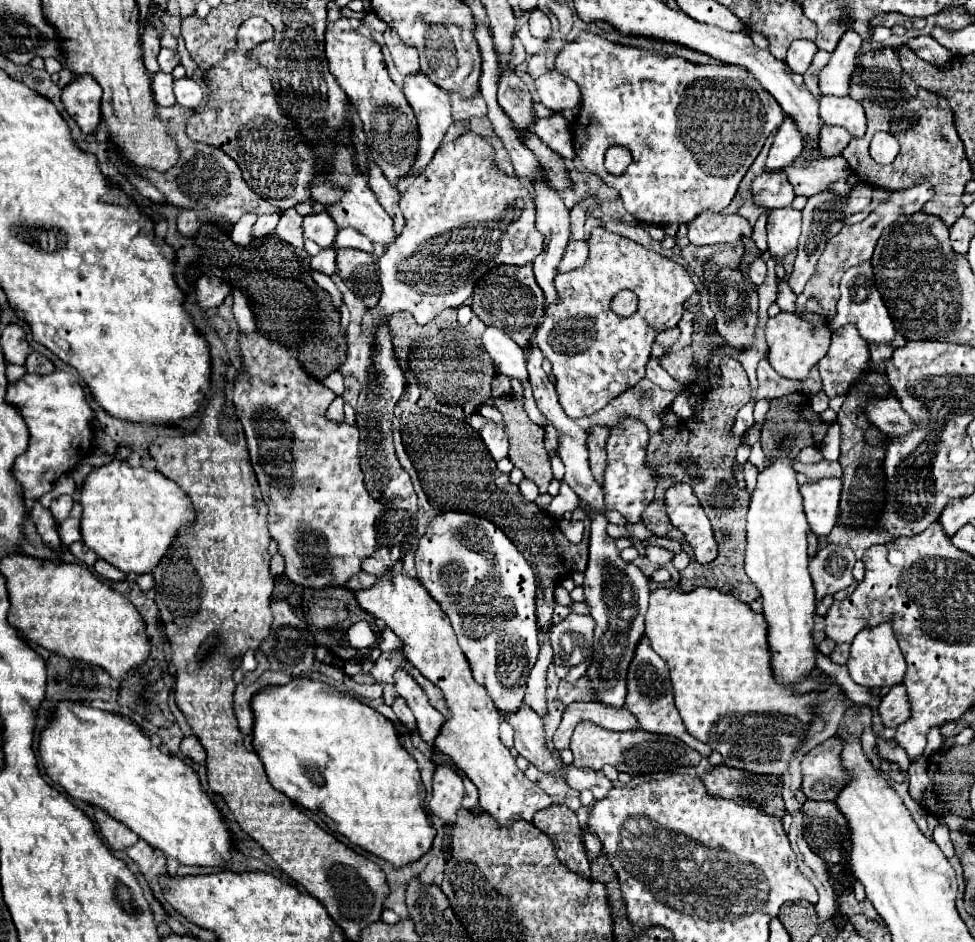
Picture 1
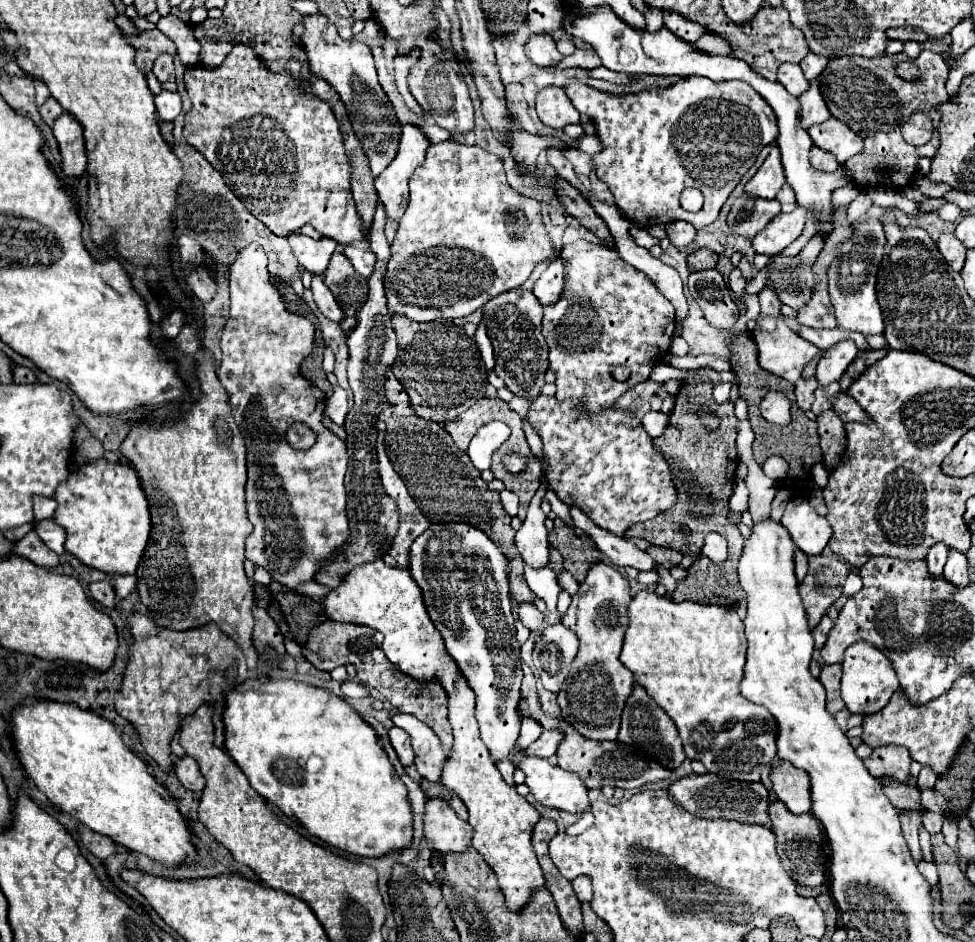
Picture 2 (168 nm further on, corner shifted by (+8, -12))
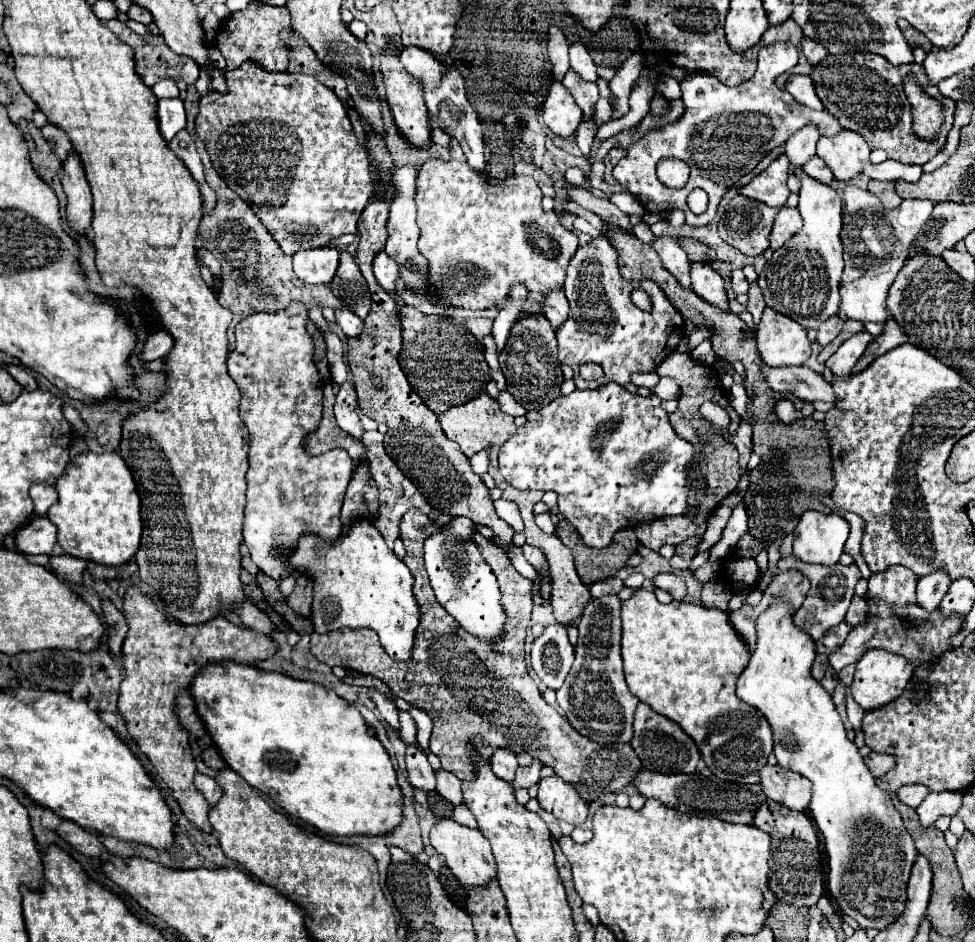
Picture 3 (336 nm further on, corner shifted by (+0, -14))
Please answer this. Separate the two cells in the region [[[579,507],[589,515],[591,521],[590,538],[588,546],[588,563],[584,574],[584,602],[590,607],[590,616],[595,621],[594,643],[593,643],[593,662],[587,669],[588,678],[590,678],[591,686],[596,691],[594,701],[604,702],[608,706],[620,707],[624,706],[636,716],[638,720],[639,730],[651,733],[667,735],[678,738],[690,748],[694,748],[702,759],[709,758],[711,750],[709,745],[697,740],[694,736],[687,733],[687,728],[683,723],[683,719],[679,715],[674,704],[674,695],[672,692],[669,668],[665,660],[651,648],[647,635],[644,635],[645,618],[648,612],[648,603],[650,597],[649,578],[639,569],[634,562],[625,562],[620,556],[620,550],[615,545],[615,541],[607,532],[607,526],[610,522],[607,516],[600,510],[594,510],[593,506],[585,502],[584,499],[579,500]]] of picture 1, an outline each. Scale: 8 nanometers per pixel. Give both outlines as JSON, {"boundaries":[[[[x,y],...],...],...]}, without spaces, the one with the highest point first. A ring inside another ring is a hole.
{"boundaries":[[[[579,500],[579,507],[589,515],[591,521],[588,546],[588,563],[584,574],[584,602],[590,607],[590,616],[595,621],[593,662],[587,669],[591,686],[596,691],[594,701],[608,706],[624,706],[626,700],[626,676],[629,663],[634,656],[634,648],[644,636],[645,618],[650,597],[649,578],[634,562],[625,562],[620,550],[607,532],[610,522],[600,510]]],[[[647,635],[641,637],[634,648],[634,656],[631,663],[629,663],[626,676],[626,688],[624,705],[632,712],[633,716],[636,716],[640,731],[678,738],[690,748],[694,748],[698,754],[701,754],[702,759],[709,758],[709,754],[714,750],[711,750],[709,745],[687,733],[683,719],[674,704],[669,668],[665,660],[662,660],[661,656],[653,651]]]]}

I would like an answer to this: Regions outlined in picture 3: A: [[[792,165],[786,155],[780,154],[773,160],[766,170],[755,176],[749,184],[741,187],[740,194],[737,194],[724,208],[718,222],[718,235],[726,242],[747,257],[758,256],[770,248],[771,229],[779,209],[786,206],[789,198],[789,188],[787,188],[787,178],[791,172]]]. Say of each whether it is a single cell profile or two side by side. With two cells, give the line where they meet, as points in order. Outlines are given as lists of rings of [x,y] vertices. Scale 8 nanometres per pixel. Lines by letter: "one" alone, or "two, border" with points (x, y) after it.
A: two, border (740, 193), (759, 201), (778, 209)

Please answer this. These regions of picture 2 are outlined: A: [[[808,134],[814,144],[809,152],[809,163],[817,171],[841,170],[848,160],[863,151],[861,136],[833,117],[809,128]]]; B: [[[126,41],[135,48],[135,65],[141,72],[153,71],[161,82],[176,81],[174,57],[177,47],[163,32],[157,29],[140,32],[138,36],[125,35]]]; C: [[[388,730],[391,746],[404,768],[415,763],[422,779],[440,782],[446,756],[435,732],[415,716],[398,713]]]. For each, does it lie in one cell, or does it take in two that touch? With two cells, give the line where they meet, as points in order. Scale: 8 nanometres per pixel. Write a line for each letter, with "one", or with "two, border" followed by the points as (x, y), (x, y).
A: two, border (814, 146), (816, 145), (821, 150), (828, 151), (841, 168)
B: two, border (173, 57), (168, 53), (162, 53), (153, 62), (152, 70)
C: two, border (393, 725), (400, 727), (409, 737), (414, 754), (414, 762)

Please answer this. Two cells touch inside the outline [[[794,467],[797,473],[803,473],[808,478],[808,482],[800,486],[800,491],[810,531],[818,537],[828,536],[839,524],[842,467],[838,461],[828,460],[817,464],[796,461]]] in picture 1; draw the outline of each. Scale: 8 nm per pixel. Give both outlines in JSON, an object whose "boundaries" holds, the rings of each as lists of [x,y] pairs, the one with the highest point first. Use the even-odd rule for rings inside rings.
{"boundaries":[[[[823,460],[817,464],[804,464],[796,461],[794,467],[797,473],[800,472],[805,474],[808,478],[808,481],[814,481],[823,477],[842,476],[842,467],[838,461],[828,462],[828,460]]],[[[823,477],[800,486],[803,507],[810,531],[818,537],[828,536],[839,524],[839,500],[842,493],[841,477]]]]}

